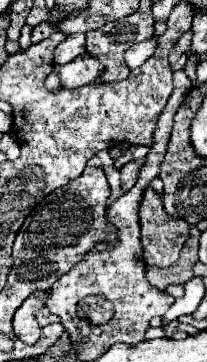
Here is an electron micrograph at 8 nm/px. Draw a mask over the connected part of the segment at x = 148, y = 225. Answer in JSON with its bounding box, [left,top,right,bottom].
[140,187,190,267]

